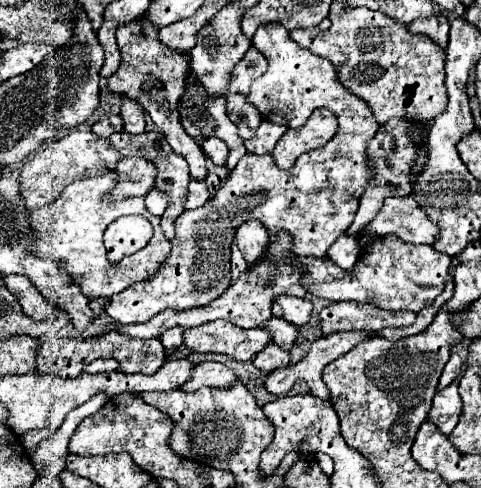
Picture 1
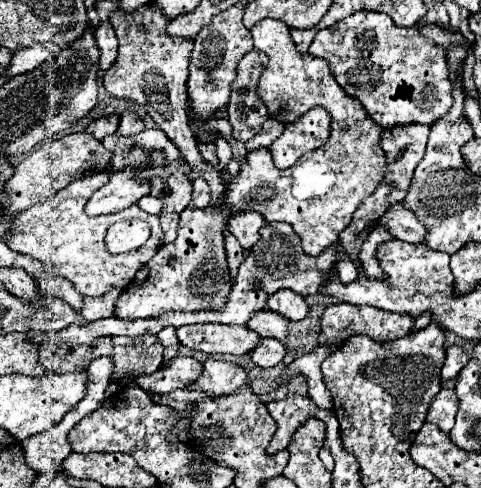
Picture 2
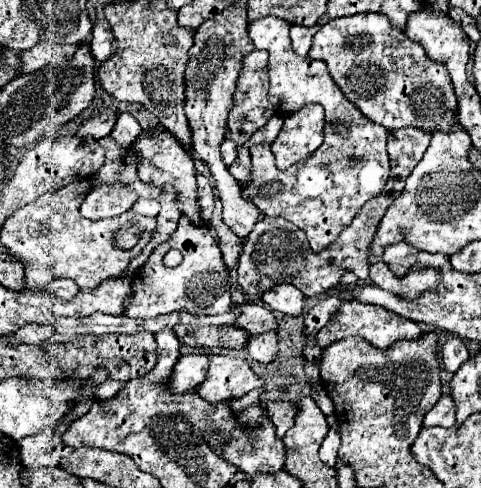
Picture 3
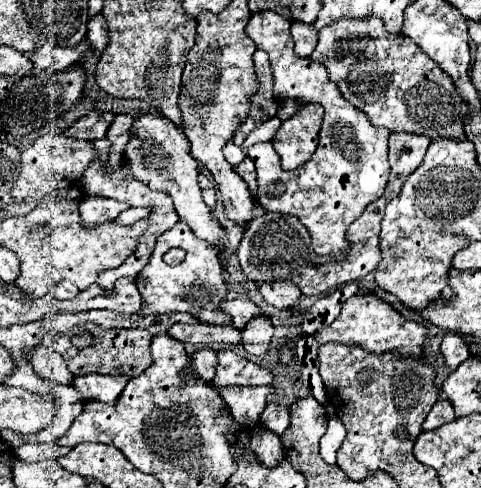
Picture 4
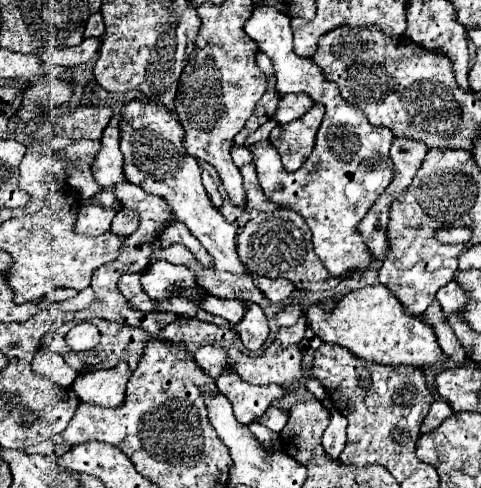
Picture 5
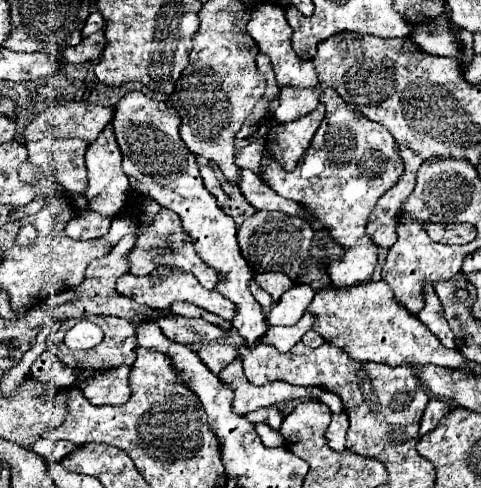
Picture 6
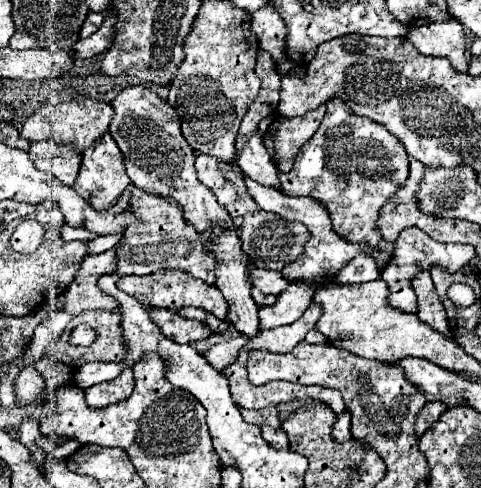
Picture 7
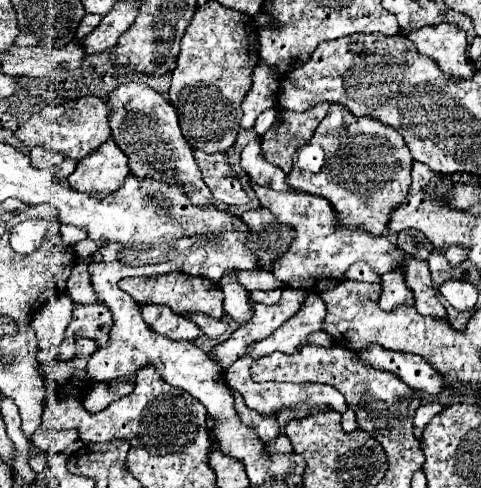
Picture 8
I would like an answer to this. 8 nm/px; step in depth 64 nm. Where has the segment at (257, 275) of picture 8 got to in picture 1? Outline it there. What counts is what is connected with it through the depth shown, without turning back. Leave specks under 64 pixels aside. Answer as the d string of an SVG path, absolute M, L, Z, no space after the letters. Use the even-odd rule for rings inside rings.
M278 296L272 304L274 316L282 318L294 326L304 326L310 320L312 314L312 302L306 298L294 298L294 296Z

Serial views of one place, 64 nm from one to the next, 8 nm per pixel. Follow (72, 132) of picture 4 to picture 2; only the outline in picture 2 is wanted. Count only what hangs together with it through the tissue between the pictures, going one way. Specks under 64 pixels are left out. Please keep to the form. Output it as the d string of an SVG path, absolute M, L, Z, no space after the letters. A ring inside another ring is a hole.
M112 114L112 116L102 116L102 118L94 120L94 122L90 122L90 126L88 126L86 132L90 132L94 138L102 140L104 136L114 134L114 132L118 130L118 122L120 122L120 120L118 120L116 114Z

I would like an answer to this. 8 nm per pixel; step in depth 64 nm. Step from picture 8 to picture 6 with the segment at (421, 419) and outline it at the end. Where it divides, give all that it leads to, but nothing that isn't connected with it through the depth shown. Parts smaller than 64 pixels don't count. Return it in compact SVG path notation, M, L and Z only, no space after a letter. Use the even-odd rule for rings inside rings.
M430 400L426 406L426 412L422 416L420 422L420 436L424 436L426 432L430 432L432 428L436 428L436 424L446 416L446 412L450 410L450 406L442 400Z

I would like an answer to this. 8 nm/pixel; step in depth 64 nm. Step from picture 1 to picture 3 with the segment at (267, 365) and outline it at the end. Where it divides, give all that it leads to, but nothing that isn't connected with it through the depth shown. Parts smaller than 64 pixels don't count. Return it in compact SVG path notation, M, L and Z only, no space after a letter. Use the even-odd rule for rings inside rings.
M266 332L266 334L250 336L246 350L248 350L250 358L256 360L256 362L262 362L262 364L274 362L276 356L278 356L278 338L276 338L276 332Z

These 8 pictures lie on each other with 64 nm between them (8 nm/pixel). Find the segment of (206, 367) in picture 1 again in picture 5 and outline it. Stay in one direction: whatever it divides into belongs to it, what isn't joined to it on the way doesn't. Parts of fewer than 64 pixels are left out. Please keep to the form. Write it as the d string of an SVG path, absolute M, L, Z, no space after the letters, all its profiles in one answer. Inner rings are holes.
M270 344L264 356L246 356L238 348L228 348L226 350L226 370L236 372L244 382L248 384L292 384L294 380L300 380L300 350L298 346L280 346L280 344Z

